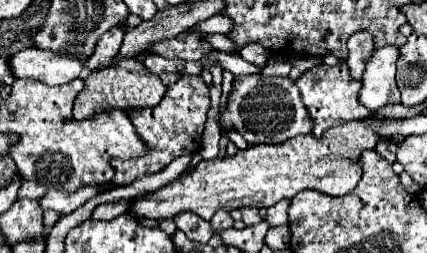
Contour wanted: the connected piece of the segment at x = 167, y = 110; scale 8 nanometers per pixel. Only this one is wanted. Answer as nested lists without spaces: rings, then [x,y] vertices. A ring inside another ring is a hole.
[[[165,73],[163,81],[167,85],[167,93],[157,107],[129,111],[137,135],[151,147],[155,147],[155,151],[151,151],[147,159],[135,159],[131,163],[115,163],[115,177],[111,179],[115,185],[129,185],[131,181],[143,177],[145,173],[157,173],[165,165],[169,165],[175,157],[197,153],[201,147],[201,133],[207,119],[207,111],[211,107],[209,87],[203,83],[199,75],[187,75],[187,73]]]

